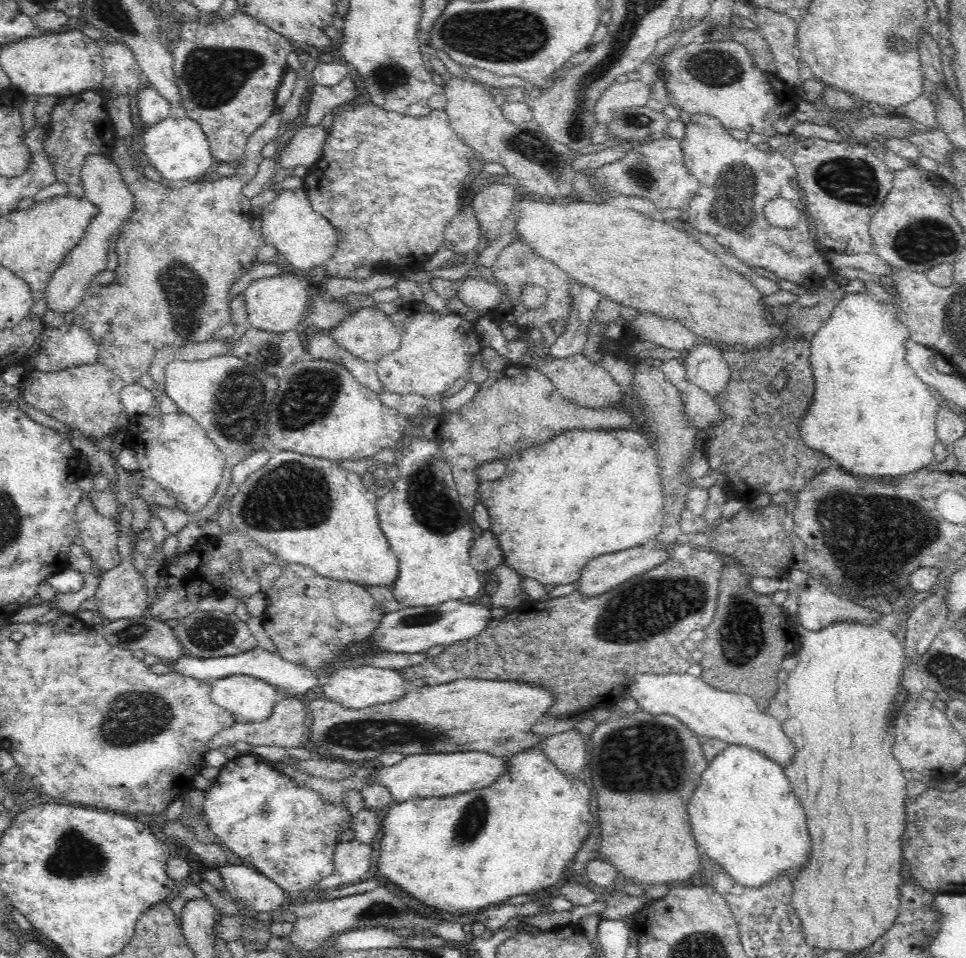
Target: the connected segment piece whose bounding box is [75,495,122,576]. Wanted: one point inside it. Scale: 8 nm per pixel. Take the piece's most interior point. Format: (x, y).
(99, 535)

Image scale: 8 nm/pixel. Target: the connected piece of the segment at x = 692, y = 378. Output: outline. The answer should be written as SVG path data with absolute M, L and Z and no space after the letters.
M700 340L690 352L684 354L685 375L688 382L710 395L720 395L728 386L731 372L719 345Z

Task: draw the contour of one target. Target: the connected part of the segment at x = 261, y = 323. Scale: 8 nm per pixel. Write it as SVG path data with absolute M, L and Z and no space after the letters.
M298 274L296 278L275 275L272 278L264 277L255 280L243 292L250 325L258 330L275 334L299 329L307 316L311 290L312 288L308 289L308 284L304 280L298 278Z

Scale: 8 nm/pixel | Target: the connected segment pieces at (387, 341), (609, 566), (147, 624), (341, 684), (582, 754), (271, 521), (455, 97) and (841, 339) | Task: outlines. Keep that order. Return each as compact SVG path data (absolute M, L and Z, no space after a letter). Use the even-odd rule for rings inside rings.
M372 306L360 308L356 312L344 316L344 320L340 321L330 335L342 349L361 360L374 364L380 358L384 358L386 354L398 350L401 344L400 334L397 332L391 316L382 312L378 307Z
M652 543L648 545L636 545L626 550L619 550L610 554L603 554L593 558L582 568L578 578L578 591L587 596L600 596L619 584L644 574L652 568L656 568L662 562L668 560L668 551L660 549L660 546Z
M148 613L134 618L113 620L104 625L102 636L107 643L116 641L119 648L132 651L144 649L146 654L154 654L161 662L173 663L185 656L184 648L172 629L172 623L160 621Z
M351 665L336 669L321 687L326 698L346 708L360 709L375 704L394 702L406 694L407 680L401 675L400 670L378 668L370 665Z
M570 729L552 736L549 736L540 743L546 757L556 764L560 771L564 772L570 779L580 779L582 770L586 764L586 738L576 729Z
M274 451L268 464L262 466L260 470L251 473L244 482L240 483L236 494L230 500L228 509L230 509L232 529L250 535L252 539L268 549L270 553L277 555L288 563L301 564L302 566L313 568L320 576L325 576L329 579L352 581L360 585L392 587L393 582L399 575L399 562L396 553L391 549L384 531L382 531L382 527L380 527L380 521L378 521L378 511L376 511L378 498L379 492L369 492L368 488L363 485L360 475L348 472L348 470L341 466L340 461L305 456L298 452Z
M446 72L442 75L445 85L443 92L445 101L444 111L449 118L449 126L454 129L454 132L463 138L463 141L472 147L478 158L486 163L500 163L506 167L506 175L516 187L516 190L530 198L546 201L568 200L574 193L572 184L576 178L575 170L572 163L578 157L578 153L568 148L561 142L552 140L552 137L546 136L544 130L534 121L513 124L509 122L502 111L501 106L497 106L492 97L492 87L472 81L472 79L462 79L462 77L454 77Z
M868 291L841 294L831 316L810 341L815 396L800 426L800 437L808 447L820 450L854 476L905 475L927 467L935 459L934 444L939 440L935 424L940 398L906 361L906 342L910 337L909 329L898 316L895 299L880 302Z

